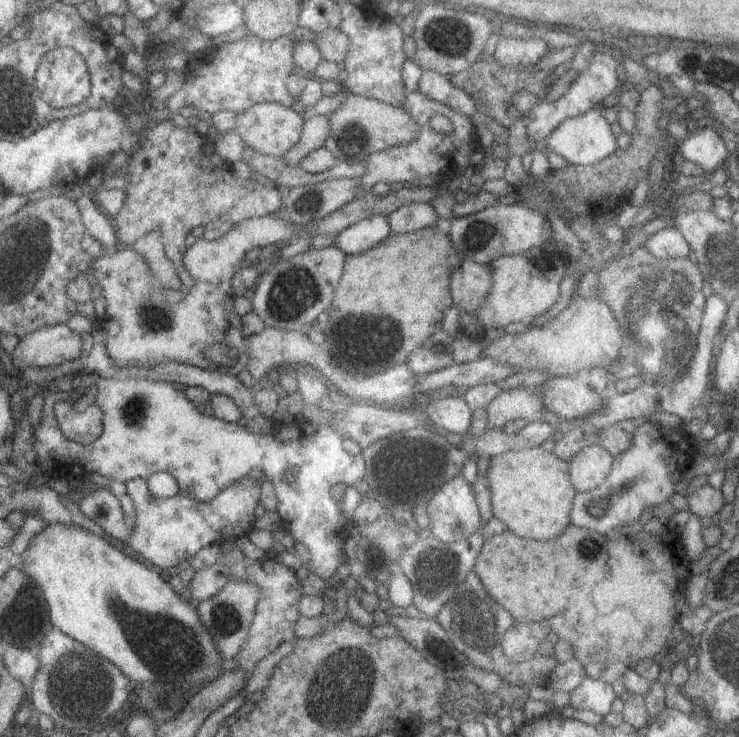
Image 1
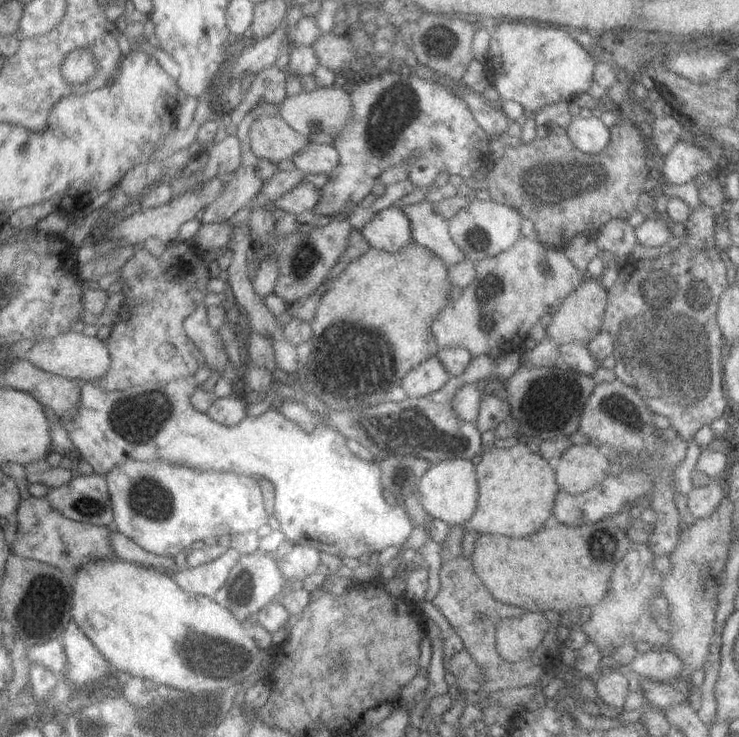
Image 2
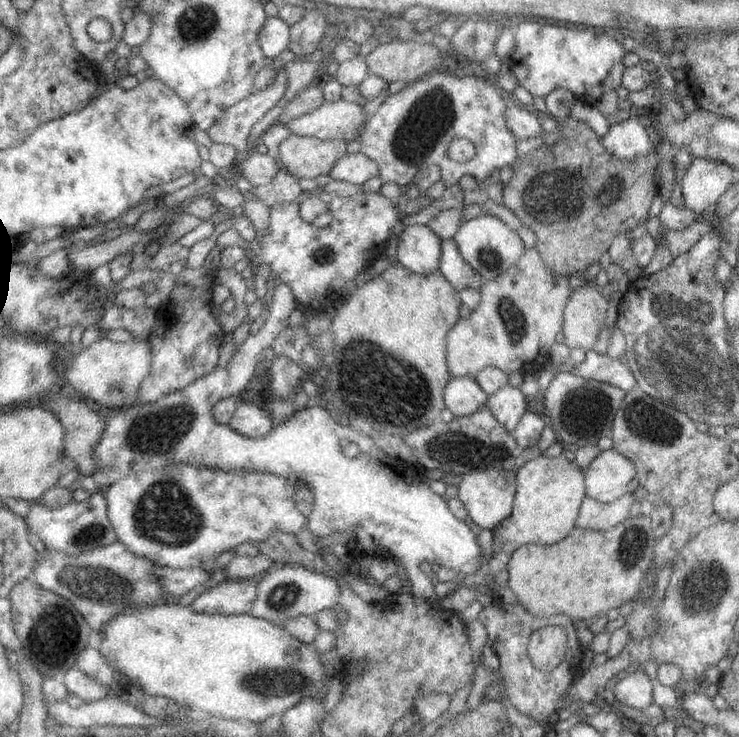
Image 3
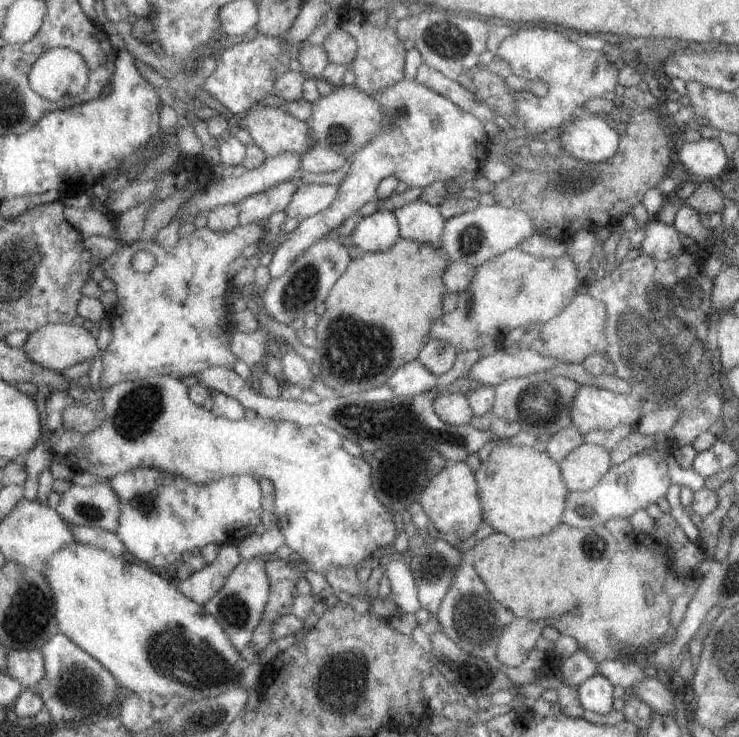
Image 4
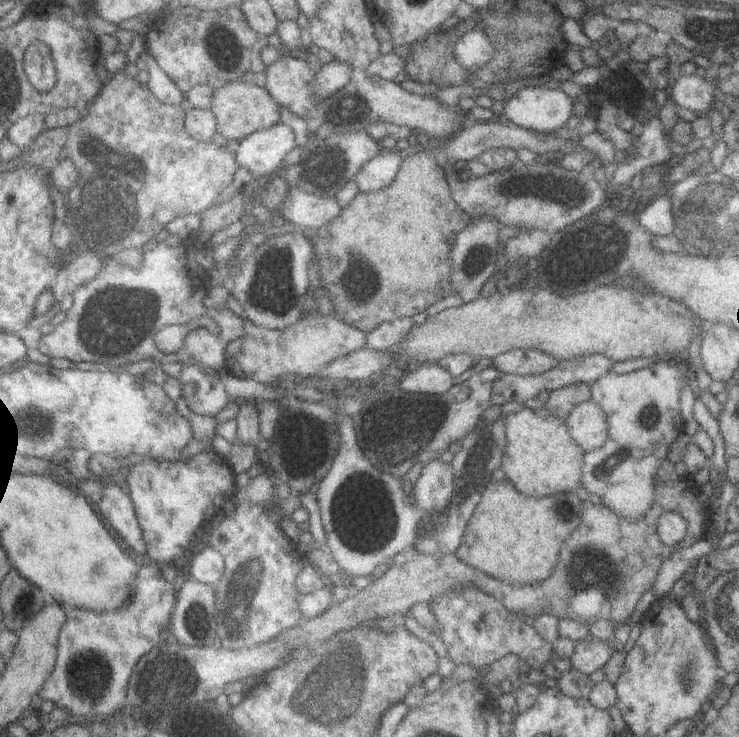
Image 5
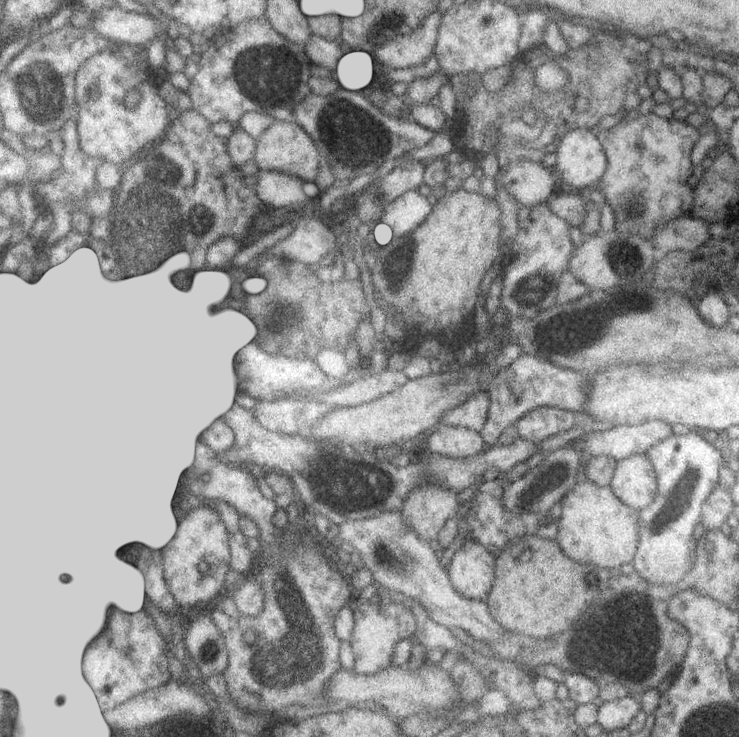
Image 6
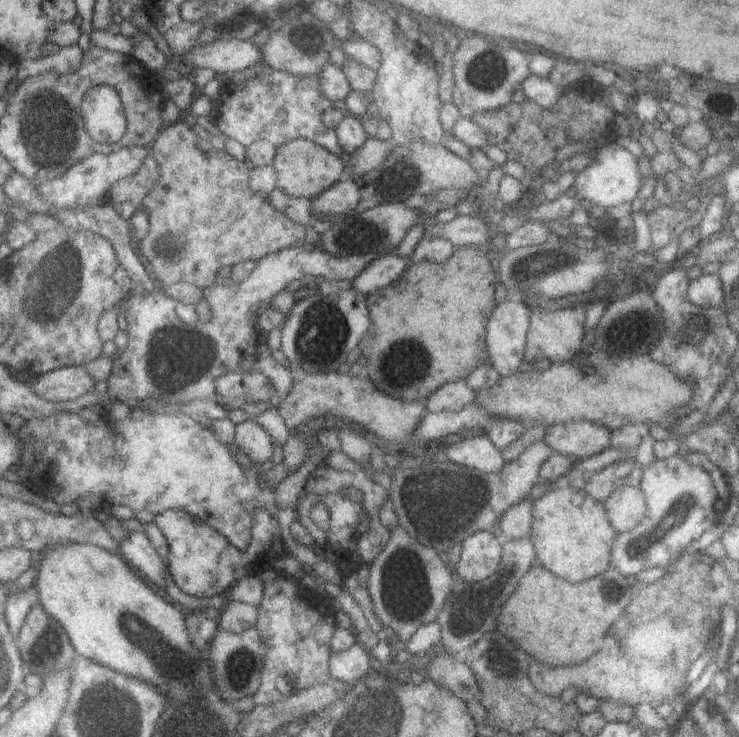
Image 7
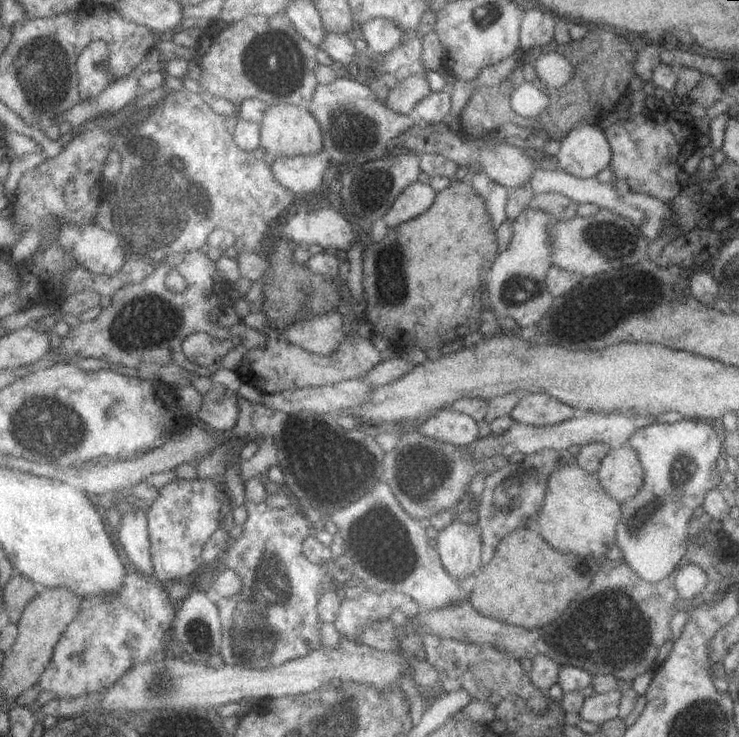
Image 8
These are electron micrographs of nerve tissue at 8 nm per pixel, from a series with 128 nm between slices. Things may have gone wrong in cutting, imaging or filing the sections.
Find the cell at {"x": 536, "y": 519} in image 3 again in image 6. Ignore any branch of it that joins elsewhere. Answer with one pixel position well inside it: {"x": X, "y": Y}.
{"x": 595, "y": 528}

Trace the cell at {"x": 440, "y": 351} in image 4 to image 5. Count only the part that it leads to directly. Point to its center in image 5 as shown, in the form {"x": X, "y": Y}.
{"x": 386, "y": 337}

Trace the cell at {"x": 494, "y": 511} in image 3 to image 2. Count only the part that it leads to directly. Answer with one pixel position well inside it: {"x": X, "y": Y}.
{"x": 449, "y": 489}

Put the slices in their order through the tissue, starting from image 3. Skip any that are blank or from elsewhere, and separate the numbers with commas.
3, 2, 4, 1, 7, 5, 8, 6

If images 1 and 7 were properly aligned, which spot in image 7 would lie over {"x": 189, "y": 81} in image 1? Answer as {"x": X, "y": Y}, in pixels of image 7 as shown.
{"x": 224, "y": 116}

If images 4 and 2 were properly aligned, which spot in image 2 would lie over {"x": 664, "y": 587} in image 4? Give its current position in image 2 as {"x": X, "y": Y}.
{"x": 671, "y": 590}

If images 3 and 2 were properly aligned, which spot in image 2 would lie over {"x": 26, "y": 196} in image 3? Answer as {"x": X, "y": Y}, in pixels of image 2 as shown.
{"x": 16, "y": 177}

